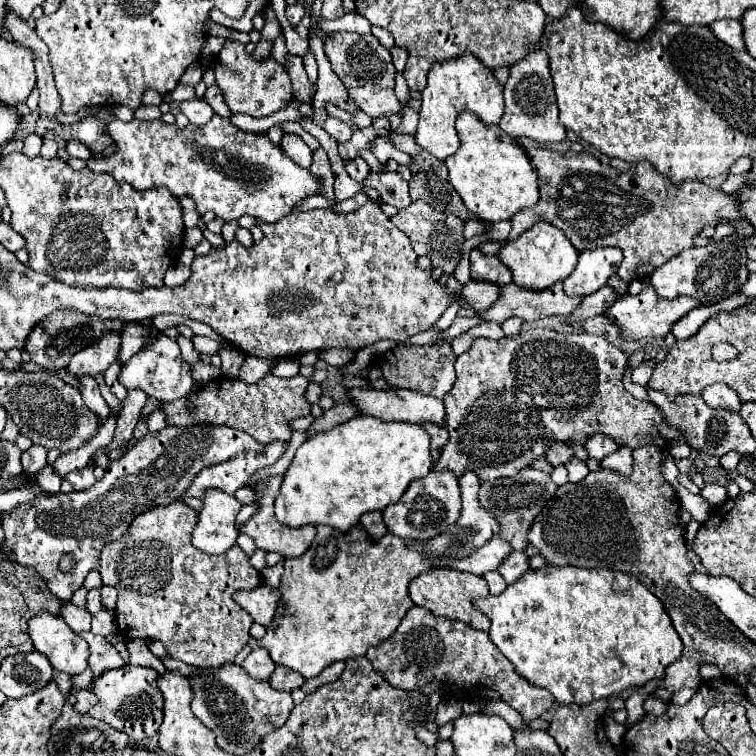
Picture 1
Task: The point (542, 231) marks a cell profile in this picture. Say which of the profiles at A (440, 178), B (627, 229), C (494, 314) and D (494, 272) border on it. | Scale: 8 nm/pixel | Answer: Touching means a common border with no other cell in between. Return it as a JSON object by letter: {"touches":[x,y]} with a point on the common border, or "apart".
{"A":"apart","B":{"touches":[551,225]},"C":{"touches":[534,289]},"D":{"touches":[506,266]}}

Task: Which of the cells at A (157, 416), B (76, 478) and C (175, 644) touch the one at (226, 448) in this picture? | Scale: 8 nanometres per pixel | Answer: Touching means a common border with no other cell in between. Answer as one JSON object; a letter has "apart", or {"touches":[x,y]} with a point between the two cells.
{"A":{"touches":[158,431]},"B":{"touches":[87,488]},"C":{"touches":[129,525]}}

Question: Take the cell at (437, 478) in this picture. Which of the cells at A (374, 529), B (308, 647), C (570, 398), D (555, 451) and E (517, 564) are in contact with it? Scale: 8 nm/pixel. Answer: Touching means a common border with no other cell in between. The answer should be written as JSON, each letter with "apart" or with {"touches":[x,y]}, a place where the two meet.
{"A":{"touches":[384,521]},"B":{"touches":[399,537]},"C":{"touches":[448,470]},"D":"apart","E":"apart"}

